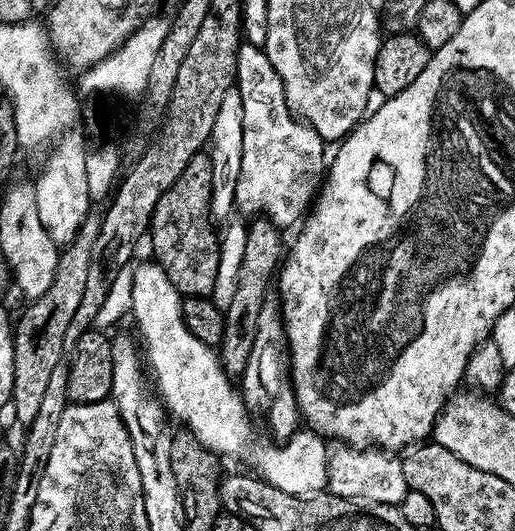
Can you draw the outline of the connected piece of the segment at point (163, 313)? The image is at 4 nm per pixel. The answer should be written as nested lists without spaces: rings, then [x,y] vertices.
[[[156,262],[148,263],[139,265],[137,272],[132,273],[131,316],[137,319],[143,356],[155,372],[164,407],[174,419],[177,417],[186,423],[184,425],[193,433],[194,439],[217,455],[243,456],[247,453],[253,470],[265,483],[292,496],[324,493],[329,479],[326,441],[312,430],[299,430],[286,442],[277,443],[281,444],[279,446],[267,440],[251,445],[247,441],[251,414],[238,387],[223,370],[218,353],[187,330],[187,322],[183,322],[181,293],[171,286],[167,274],[163,274]]]

